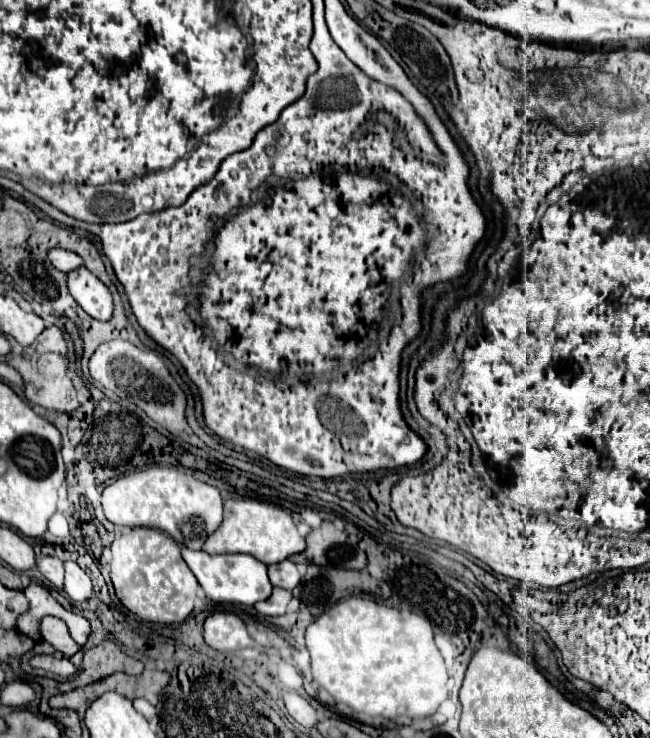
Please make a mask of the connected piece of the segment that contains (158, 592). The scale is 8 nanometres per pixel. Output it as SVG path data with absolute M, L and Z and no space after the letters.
M126 528L112 542L110 566L116 598L138 618L156 624L178 624L194 610L198 580L182 560L180 546L166 532L154 528Z

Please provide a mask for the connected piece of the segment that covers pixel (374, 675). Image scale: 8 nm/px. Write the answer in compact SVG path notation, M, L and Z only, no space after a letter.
M340 600L330 610L320 614L306 630L306 648L312 658L312 676L336 702L342 702L362 714L382 716L388 720L398 716L432 716L448 698L448 670L434 644L431 625L430 620L422 614L380 606L372 600Z

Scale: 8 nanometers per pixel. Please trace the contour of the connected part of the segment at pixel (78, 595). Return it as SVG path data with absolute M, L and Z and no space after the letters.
M64 562L66 582L64 590L74 602L88 602L92 598L92 582L76 562Z

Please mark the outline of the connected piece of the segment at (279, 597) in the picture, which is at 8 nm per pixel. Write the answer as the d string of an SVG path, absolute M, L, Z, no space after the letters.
M274 588L272 596L268 600L256 602L254 608L266 616L280 616L280 614L286 614L286 606L290 600L292 600L292 592L288 592L284 588Z

